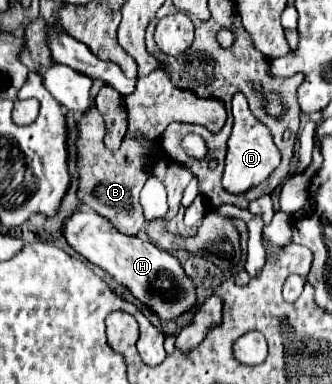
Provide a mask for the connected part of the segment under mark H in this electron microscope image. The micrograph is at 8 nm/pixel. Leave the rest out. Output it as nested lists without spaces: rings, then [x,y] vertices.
[[[81,210],[65,222],[67,242],[85,256],[91,264],[99,266],[113,280],[125,286],[141,304],[149,306],[161,320],[173,320],[197,304],[197,290],[193,280],[185,274],[177,256],[157,248],[153,242],[121,234],[109,220],[91,210]]]

